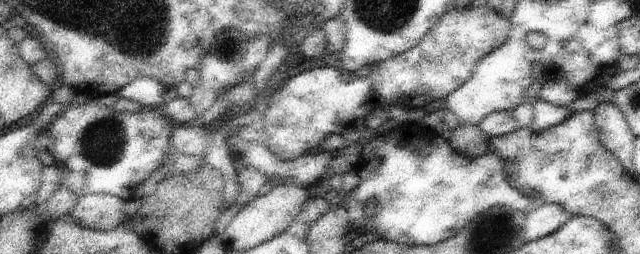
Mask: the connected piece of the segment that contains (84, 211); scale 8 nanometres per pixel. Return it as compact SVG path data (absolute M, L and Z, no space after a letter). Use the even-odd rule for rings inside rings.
M88 193L79 198L71 215L82 226L99 231L111 231L127 219L124 215L126 201L122 198L104 194Z

